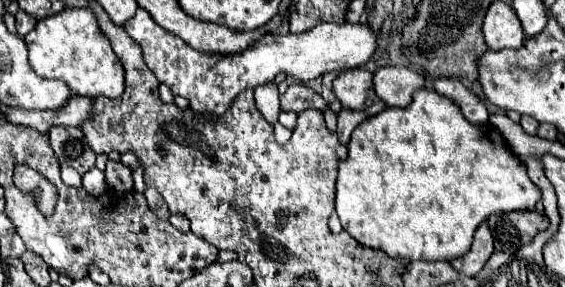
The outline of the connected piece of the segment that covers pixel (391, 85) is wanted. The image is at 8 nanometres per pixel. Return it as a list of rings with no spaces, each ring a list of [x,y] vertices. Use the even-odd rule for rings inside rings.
[[[380,67],[374,71],[374,91],[388,107],[408,107],[412,95],[424,89],[426,79],[406,67]]]

